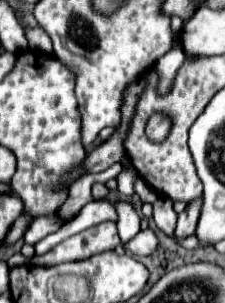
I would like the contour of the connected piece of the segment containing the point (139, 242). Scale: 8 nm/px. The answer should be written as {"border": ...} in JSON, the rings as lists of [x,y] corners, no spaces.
{"border":[[[146,228],[146,230],[140,230],[128,244],[126,244],[126,250],[134,256],[150,256],[158,246],[158,238],[156,234]]]}

